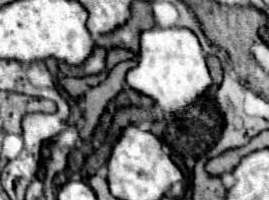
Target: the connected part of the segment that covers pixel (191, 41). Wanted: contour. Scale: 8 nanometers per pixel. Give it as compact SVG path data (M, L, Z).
M152 27L140 33L140 59L138 65L128 71L126 81L132 89L152 97L164 113L188 111L188 107L192 107L212 85L206 55L198 43L198 37L190 29L178 27Z

